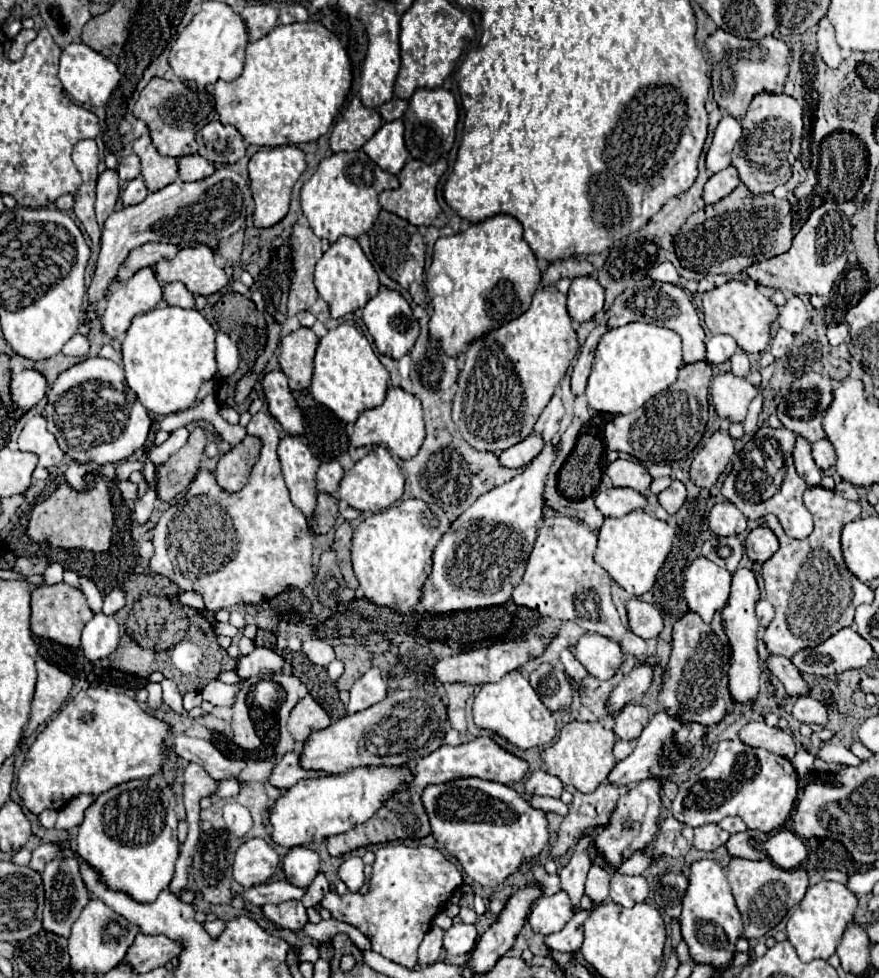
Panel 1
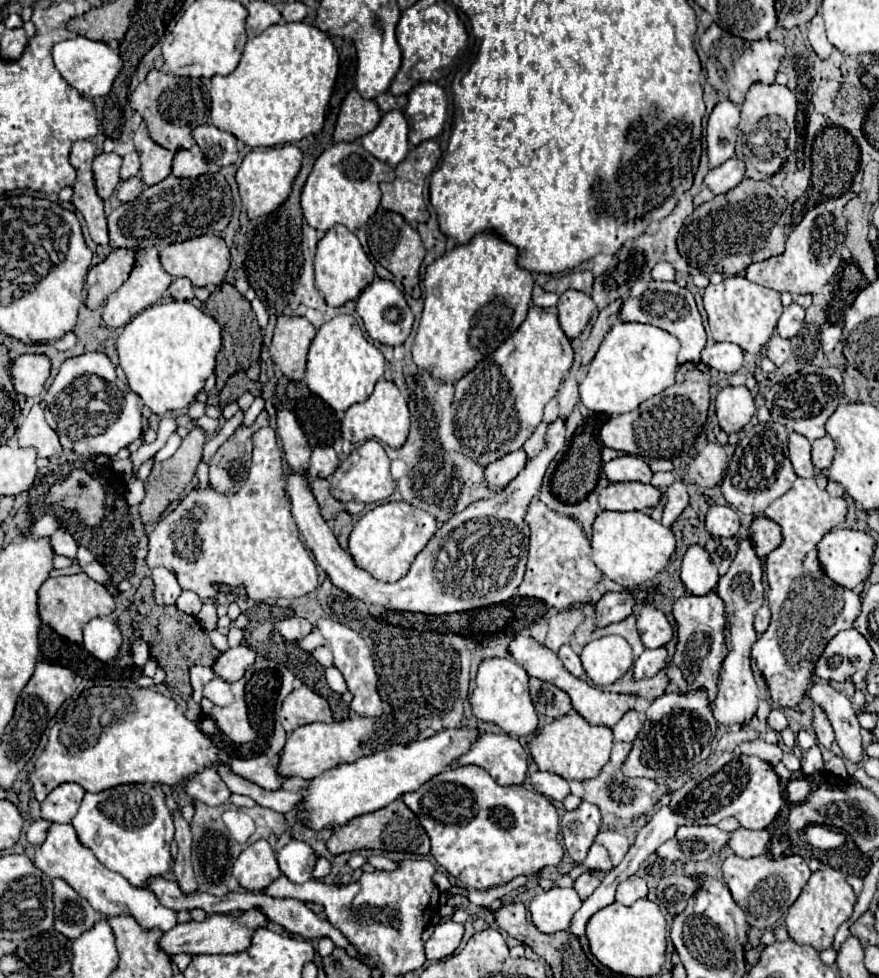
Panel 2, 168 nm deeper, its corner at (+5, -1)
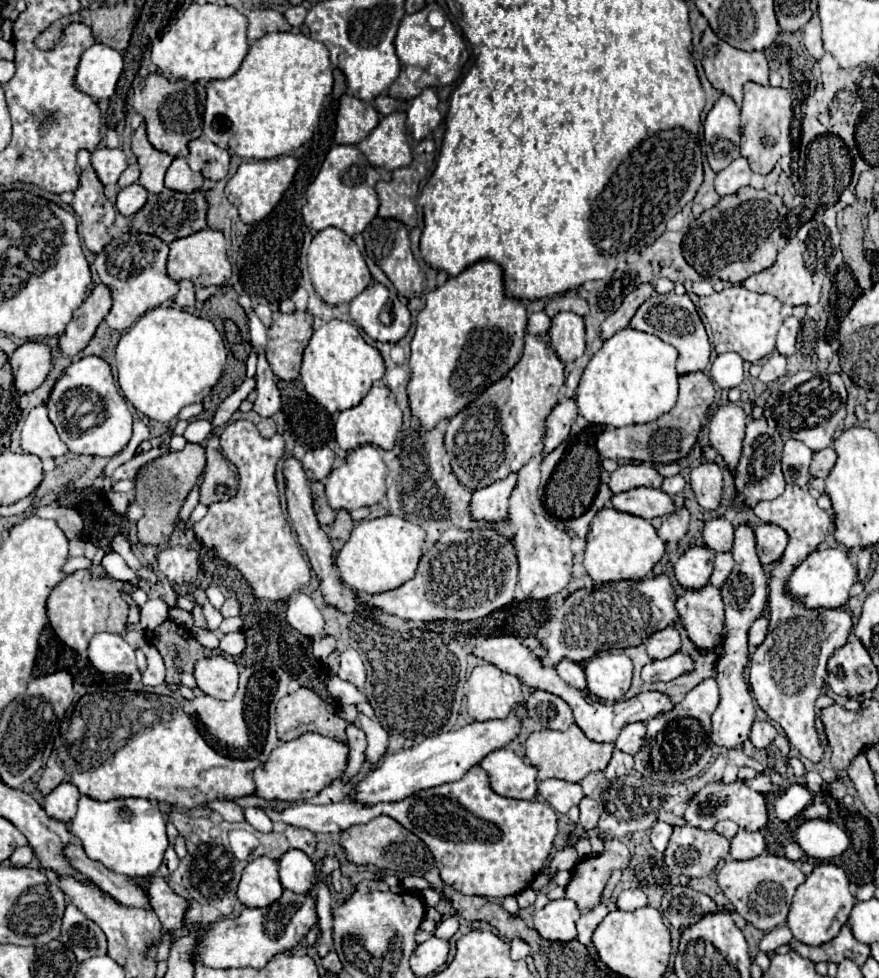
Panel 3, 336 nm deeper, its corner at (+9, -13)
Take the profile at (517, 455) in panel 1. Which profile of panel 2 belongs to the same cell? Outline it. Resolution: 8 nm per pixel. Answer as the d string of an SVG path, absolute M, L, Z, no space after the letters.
M516 450L516 452L510 452L508 456L492 462L486 470L484 470L484 478L486 478L486 484L492 492L502 492L510 480L514 480L520 470L526 466L526 454L524 450Z

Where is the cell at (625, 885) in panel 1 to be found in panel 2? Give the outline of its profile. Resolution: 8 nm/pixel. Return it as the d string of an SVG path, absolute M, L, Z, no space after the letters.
M630 876L618 886L618 892L616 892L616 900L624 906L632 906L636 900L646 896L648 896L648 886L640 876Z

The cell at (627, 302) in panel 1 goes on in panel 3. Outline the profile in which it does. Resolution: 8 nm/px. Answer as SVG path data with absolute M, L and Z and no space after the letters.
M674 292L670 294L652 294L632 316L630 328L648 332L664 340L666 344L674 346L678 350L678 362L676 362L676 372L680 374L690 374L690 372L702 372L708 366L710 360L710 342L704 330L704 324L692 304L692 300L684 294L678 296Z

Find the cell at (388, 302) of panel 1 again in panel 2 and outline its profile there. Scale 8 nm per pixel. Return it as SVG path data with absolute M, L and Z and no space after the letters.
M376 276L376 280L364 288L364 292L358 296L356 300L356 312L360 314L360 318L364 320L364 326L370 334L372 340L376 342L382 342L382 344L390 344L390 346L398 346L402 344L410 330L412 330L412 322L414 322L414 316L412 316L412 310L410 306L406 304L406 298L402 294L402 290L390 282L390 280L382 280Z

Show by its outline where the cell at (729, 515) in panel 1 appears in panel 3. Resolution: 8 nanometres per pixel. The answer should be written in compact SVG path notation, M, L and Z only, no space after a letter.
M726 518L708 520L702 532L706 546L714 552L730 552L734 540L734 526Z

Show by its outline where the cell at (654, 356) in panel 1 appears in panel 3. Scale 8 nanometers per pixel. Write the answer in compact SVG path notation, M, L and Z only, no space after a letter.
M624 328L616 332L616 336L606 340L602 348L592 356L592 360L588 362L582 374L580 386L576 390L576 404L580 414L592 424L616 426L616 428L636 424L636 422L656 420L664 412L672 410L672 406L676 404L676 396L678 396L678 374L674 370L676 356L678 356L676 348L672 348L670 344L664 344L660 338L652 334L636 332L632 328Z

